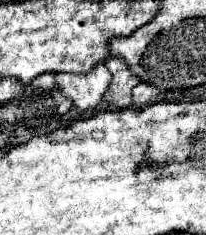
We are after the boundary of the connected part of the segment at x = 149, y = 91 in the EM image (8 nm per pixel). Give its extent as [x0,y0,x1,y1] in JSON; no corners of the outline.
[134,84,158,108]

